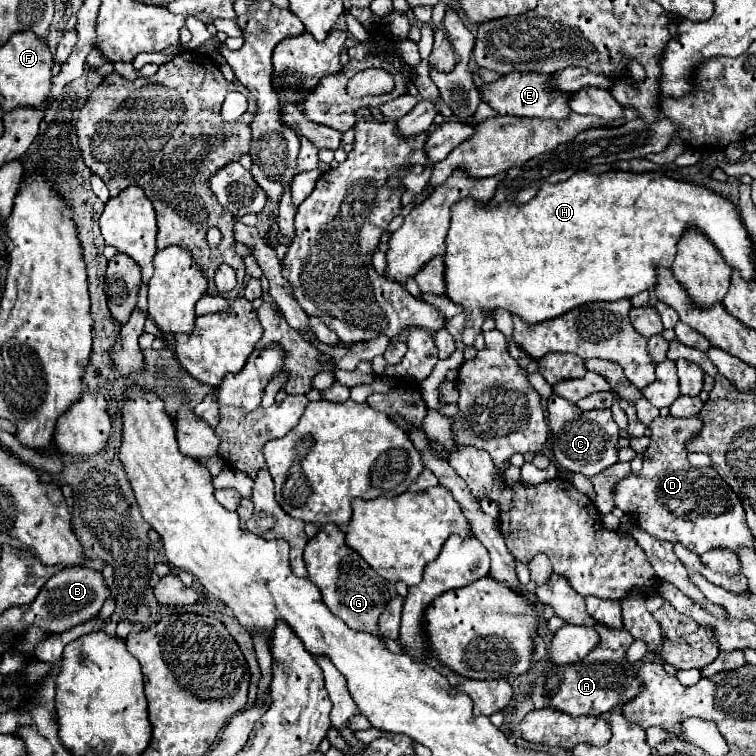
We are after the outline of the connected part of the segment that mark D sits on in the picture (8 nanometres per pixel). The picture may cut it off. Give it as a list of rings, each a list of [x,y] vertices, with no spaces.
[[[657,417],[649,425],[649,447],[643,453],[641,471],[631,473],[613,487],[615,507],[633,517],[649,535],[669,543],[681,543],[697,555],[717,547],[727,547],[731,551],[737,551],[737,547],[753,549],[753,535],[745,523],[739,497],[713,467],[699,469],[687,461],[683,441],[697,437],[701,427],[701,417]]]

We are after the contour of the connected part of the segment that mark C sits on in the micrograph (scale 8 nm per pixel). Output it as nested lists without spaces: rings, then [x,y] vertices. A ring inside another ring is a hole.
[[[559,395],[547,399],[547,423],[551,429],[551,449],[559,467],[577,471],[587,477],[595,477],[613,463],[617,463],[619,451],[619,427],[613,421],[611,409],[601,411],[579,411],[577,405],[569,403]]]

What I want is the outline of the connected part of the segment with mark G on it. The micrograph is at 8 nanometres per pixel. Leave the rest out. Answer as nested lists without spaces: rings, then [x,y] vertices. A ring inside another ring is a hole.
[[[325,525],[317,537],[305,547],[305,567],[309,579],[321,589],[323,601],[333,615],[343,619],[347,627],[379,635],[379,615],[391,601],[389,585],[381,579],[353,549],[345,545],[345,535],[337,525]]]

